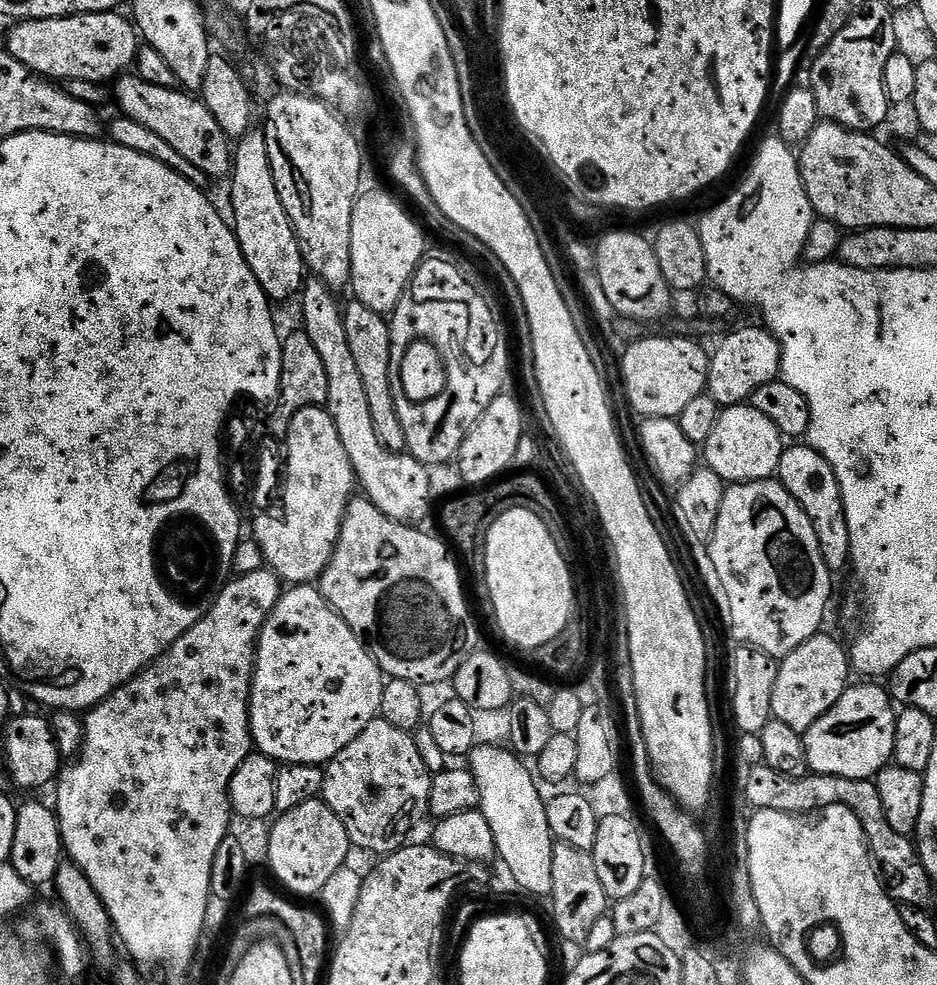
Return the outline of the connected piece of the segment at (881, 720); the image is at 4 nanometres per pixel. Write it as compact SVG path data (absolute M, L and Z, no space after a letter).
M860 682L857 686L850 686L838 698L838 702L824 715L810 726L810 730L803 733L804 749L808 759L808 767L813 773L821 776L837 776L851 780L872 780L883 768L887 768L892 760L894 750L894 726L898 715L889 693L879 688L876 682Z

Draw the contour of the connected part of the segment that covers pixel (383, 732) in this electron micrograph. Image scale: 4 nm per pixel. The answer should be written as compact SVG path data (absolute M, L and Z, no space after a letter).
M382 718L371 720L366 726L366 730L362 730L362 734L358 734L358 738L354 738L354 742L350 742L350 746L346 746L335 756L333 760L329 760L324 768L324 790L322 799L330 810L334 810L334 814L338 814L338 818L342 822L342 826L346 826L346 834L349 841L353 845L356 844L364 852L377 852L377 857L383 858L390 852L397 852L399 848L405 847L409 843L408 835L412 832L412 827L419 822L428 812L428 799L430 798L430 786L432 785L433 773L428 771L426 762L422 762L422 754L418 754L418 746L416 745L416 737L412 732L403 732L398 726L394 726L390 722L386 722Z

